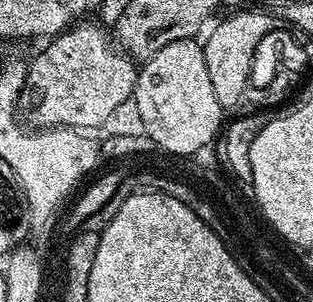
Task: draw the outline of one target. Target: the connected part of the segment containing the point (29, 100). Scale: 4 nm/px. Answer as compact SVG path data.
M80 25L45 41L27 63L19 109L28 113L27 121L33 127L71 127L92 132L135 95L137 63L117 49L109 31L107 34L100 26Z

